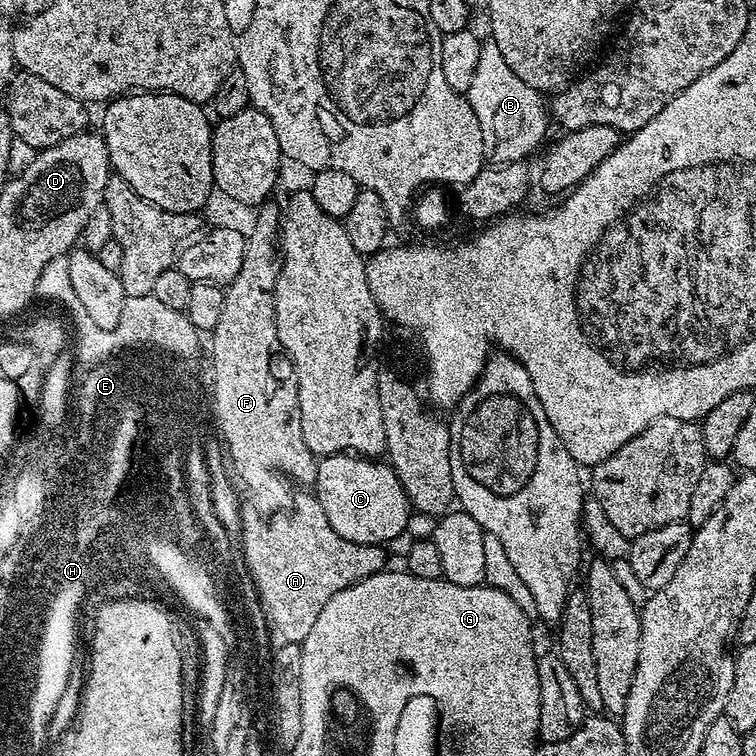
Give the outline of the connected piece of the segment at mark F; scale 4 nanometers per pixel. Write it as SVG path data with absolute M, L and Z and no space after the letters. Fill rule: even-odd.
M265 202L255 213L252 233L247 233L242 254L242 270L224 288L222 315L218 326L212 329L212 412L220 427L220 436L228 447L232 459L234 476L243 491L252 495L255 511L261 514L276 514L287 509L294 499L292 480L311 485L316 479L317 457L306 446L302 438L302 418L298 410L298 382L294 374L292 357L285 352L282 342L278 342L276 329L276 283L280 277L280 222L281 205Z

